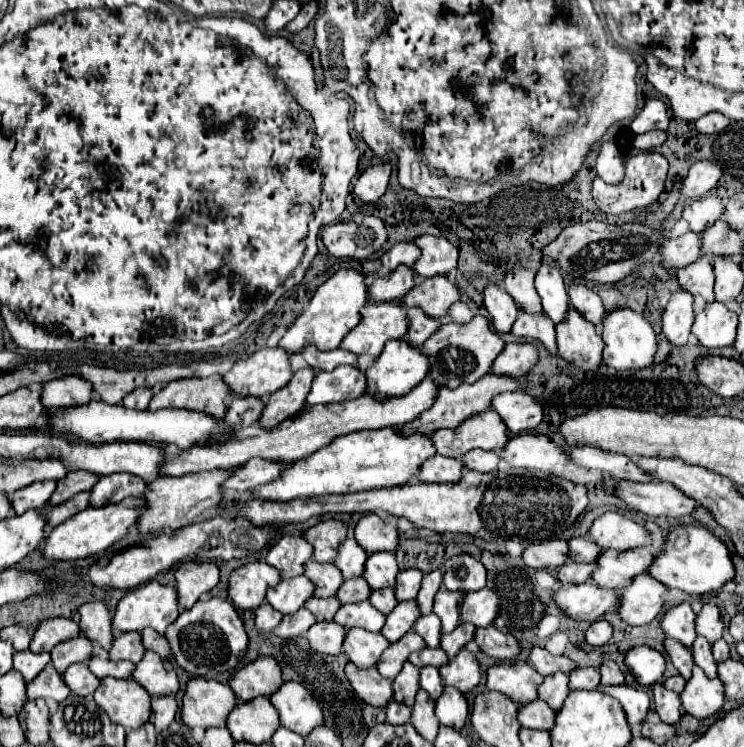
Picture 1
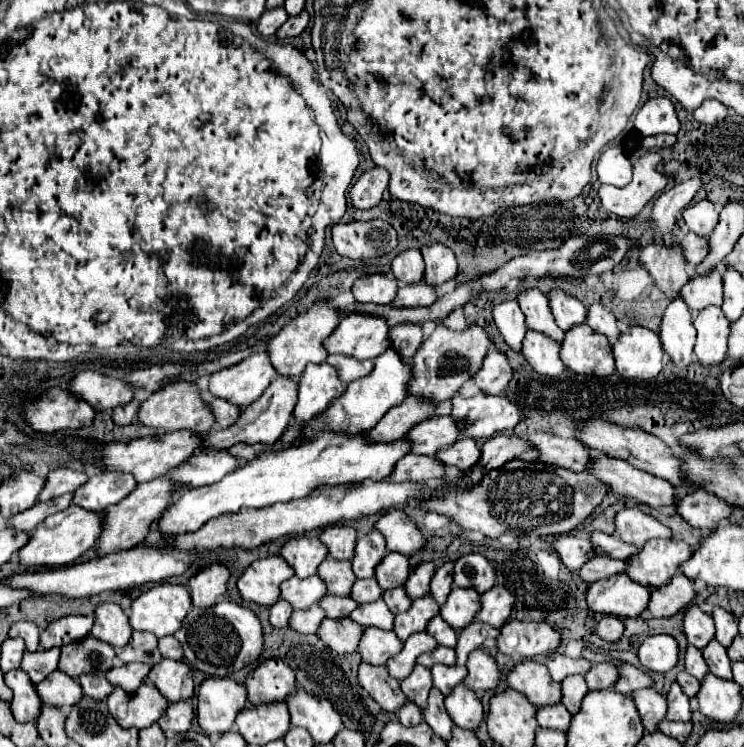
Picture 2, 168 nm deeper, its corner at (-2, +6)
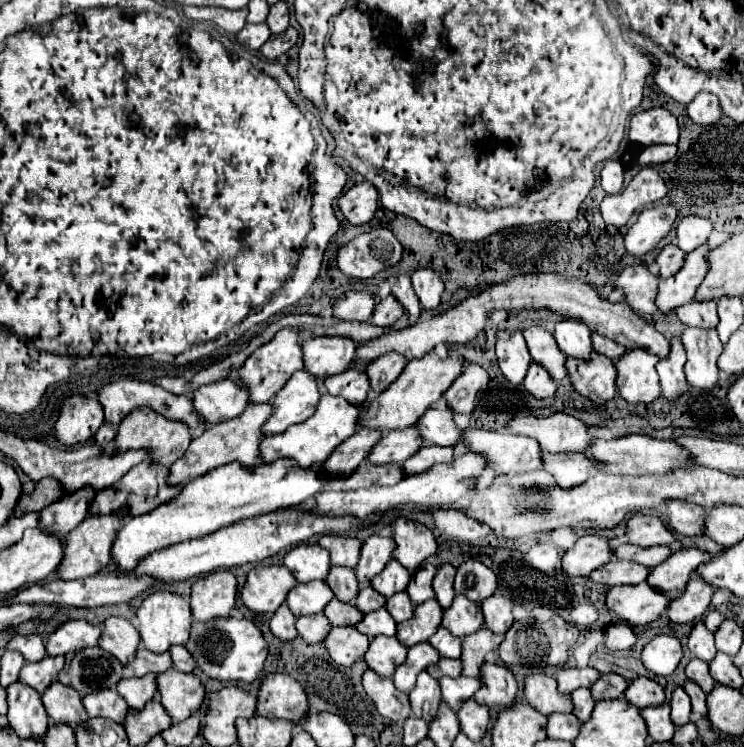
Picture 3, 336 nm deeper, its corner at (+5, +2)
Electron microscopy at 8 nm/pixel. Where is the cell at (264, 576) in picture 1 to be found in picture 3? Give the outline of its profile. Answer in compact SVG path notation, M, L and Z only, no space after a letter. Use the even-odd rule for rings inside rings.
M257 565L249 571L241 591L245 607L255 613L275 613L287 599L287 593L297 585L293 573L283 565Z

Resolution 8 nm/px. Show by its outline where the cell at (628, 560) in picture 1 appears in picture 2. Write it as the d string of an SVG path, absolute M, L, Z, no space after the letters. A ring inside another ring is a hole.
M652 539L652 541L648 541L636 555L632 555L632 557L626 559L626 571L624 571L624 573L626 573L632 581L636 581L636 583L640 583L640 585L644 585L644 587L662 587L662 585L666 585L666 583L670 581L670 577L672 577L674 573L678 573L680 563L684 563L684 561L690 557L690 553L692 553L692 547L686 545L684 541Z

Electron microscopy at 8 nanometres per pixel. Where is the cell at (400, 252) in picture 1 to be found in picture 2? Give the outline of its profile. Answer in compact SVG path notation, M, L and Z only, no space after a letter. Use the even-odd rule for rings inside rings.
M406 249L392 259L392 273L402 283L420 281L424 275L424 261L418 249Z

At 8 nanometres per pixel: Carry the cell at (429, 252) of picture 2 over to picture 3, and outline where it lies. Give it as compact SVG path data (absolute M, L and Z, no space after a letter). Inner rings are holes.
M419 269L411 273L411 283L413 283L413 291L419 297L423 309L437 309L441 305L441 295L445 287L435 271Z

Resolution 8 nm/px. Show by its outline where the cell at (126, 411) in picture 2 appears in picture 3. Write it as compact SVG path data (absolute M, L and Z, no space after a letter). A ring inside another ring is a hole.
M103 425L103 429L99 429L99 433L95 433L95 445L101 449L107 449L107 445L115 439L115 429Z

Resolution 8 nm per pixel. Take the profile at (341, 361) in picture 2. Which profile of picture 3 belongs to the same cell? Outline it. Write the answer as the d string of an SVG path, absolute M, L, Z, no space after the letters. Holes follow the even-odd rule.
M339 373L335 377L327 377L325 385L331 395L343 397L351 405L363 405L369 397L369 381L365 373Z

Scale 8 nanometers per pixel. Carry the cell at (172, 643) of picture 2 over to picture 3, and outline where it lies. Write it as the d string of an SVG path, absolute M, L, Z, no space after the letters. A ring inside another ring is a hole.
M175 645L169 649L171 657L173 657L173 667L183 671L183 673L193 673L197 667L197 661L193 659L191 653L187 653L187 649L183 645Z

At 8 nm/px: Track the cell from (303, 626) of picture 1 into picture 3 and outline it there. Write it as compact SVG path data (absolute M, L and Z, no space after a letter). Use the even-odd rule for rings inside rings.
M323 613L299 617L297 619L297 631L307 643L321 643L327 637L327 633L331 631L331 623Z

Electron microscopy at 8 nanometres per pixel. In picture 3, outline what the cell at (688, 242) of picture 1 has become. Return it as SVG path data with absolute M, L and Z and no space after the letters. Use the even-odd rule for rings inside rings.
M645 265L625 267L613 283L615 289L621 289L625 293L625 305L629 305L633 313L639 317L657 313L655 309L657 285L659 277L655 277L655 271Z

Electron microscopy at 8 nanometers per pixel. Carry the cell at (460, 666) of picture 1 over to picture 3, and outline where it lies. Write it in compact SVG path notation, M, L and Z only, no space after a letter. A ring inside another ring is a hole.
M485 663L481 681L483 681L483 689L479 689L479 693L475 693L475 701L479 701L481 705L487 705L487 707L513 705L519 685L509 667Z

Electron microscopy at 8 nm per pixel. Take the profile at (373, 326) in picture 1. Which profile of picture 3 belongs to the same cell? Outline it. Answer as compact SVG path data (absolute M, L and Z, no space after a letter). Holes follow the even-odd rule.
M307 337L303 339L301 349L303 349L305 371L309 371L317 379L347 371L347 365L351 365L351 357L355 357L355 345L357 345L355 341L347 341L345 337Z

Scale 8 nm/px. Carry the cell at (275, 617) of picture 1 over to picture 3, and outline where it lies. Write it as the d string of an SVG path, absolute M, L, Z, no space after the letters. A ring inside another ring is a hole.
M283 603L273 619L271 619L271 633L275 637L279 637L281 641L291 641L297 637L297 629L295 629L295 615L291 613L291 609L287 607L287 603Z

